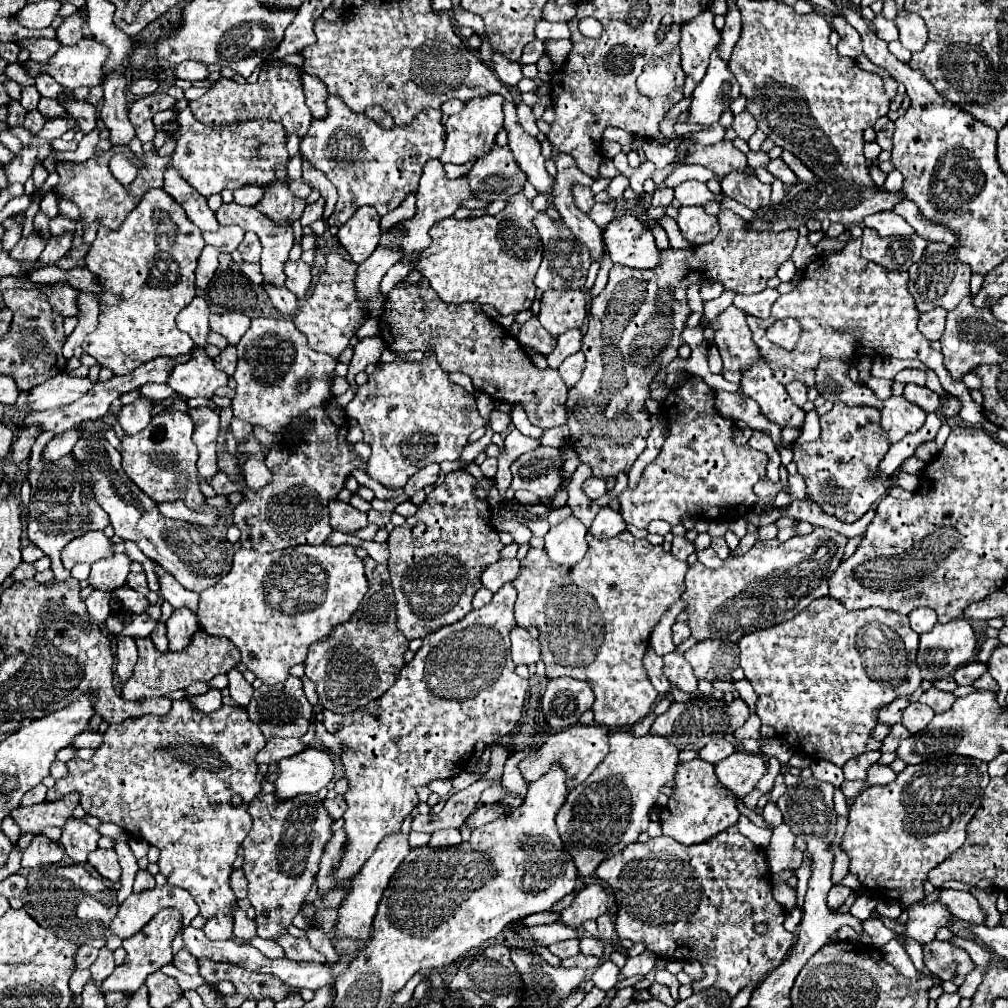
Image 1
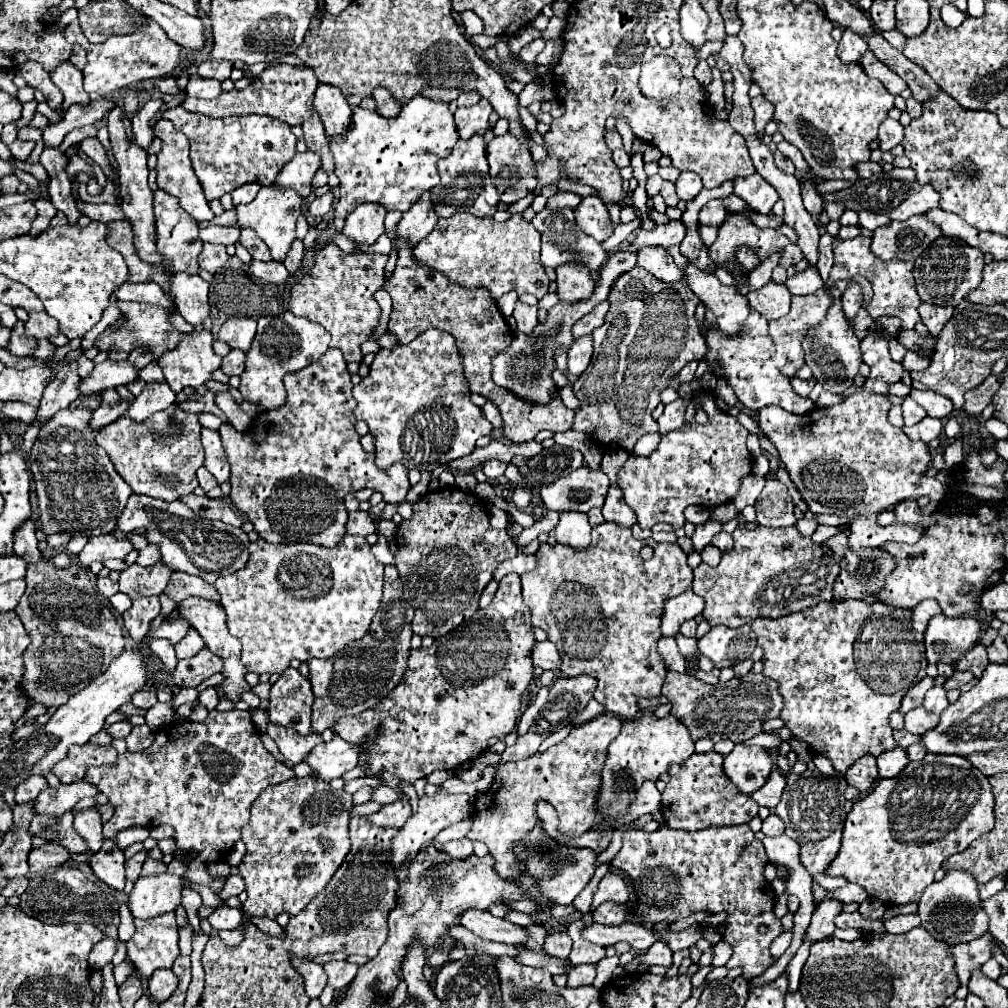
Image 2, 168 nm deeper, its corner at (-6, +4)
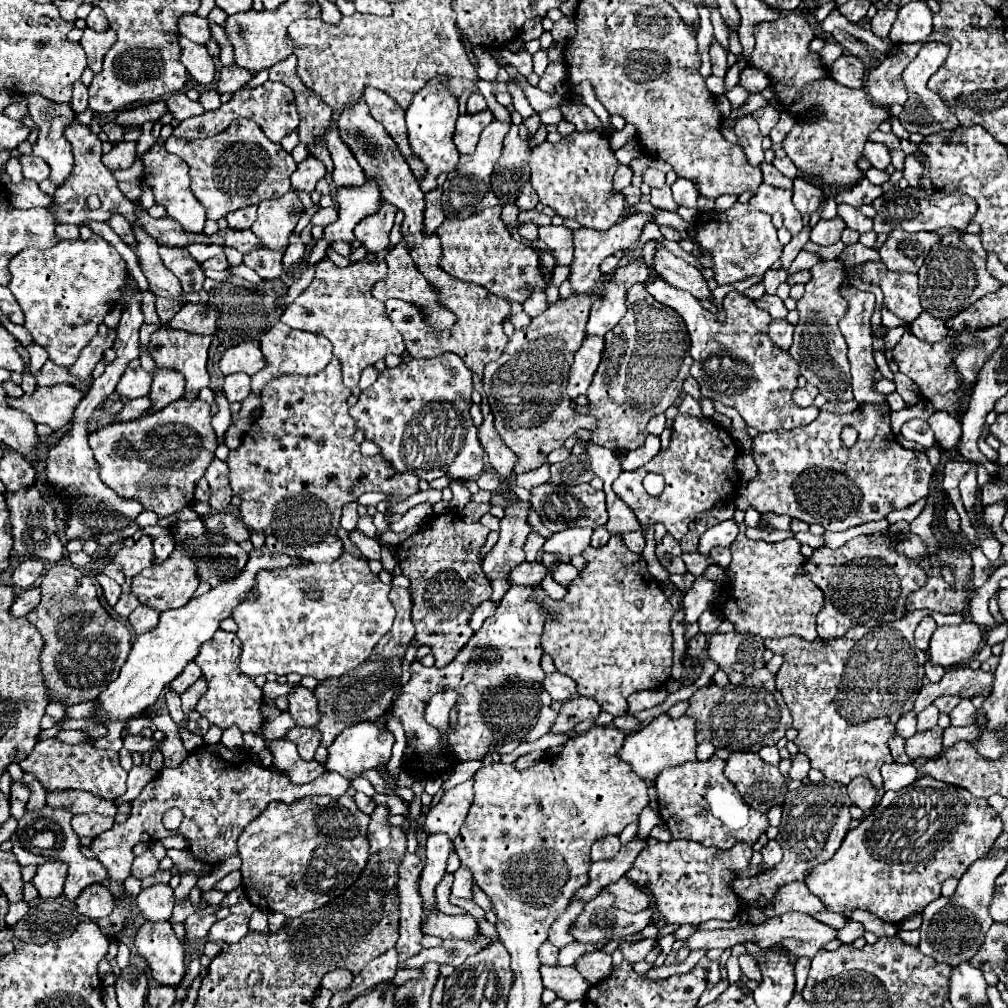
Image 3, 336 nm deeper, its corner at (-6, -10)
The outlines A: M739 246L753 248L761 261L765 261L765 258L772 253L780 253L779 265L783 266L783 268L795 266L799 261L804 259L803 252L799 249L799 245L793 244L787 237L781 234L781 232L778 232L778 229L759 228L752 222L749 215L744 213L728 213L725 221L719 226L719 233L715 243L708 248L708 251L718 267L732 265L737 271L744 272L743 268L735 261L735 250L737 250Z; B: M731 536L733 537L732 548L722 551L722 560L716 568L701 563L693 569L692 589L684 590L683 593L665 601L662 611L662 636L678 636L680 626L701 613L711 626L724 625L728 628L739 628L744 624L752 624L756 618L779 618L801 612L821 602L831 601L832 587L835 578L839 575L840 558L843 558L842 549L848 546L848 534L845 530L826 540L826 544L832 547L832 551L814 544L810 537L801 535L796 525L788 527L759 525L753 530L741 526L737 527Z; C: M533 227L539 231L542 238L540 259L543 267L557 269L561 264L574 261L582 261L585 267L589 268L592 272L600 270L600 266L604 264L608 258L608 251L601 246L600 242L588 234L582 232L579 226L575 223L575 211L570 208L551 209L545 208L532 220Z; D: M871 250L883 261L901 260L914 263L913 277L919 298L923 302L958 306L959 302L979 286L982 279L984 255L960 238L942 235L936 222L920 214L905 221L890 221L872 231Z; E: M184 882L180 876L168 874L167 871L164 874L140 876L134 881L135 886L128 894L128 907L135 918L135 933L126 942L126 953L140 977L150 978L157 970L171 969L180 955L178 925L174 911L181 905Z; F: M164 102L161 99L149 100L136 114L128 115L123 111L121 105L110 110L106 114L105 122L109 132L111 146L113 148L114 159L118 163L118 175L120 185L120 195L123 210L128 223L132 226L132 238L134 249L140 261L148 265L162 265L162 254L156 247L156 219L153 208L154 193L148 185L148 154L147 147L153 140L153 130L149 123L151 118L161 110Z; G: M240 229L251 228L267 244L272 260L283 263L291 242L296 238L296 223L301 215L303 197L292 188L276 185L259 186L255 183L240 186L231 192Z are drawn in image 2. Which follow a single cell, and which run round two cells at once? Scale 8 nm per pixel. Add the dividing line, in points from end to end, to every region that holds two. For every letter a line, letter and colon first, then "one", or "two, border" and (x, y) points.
A: one
B: two, border (692, 589), (694, 593), (703, 599), (702, 613)
C: one
D: two, border (941, 235), (916, 258), (914, 263)
E: two, border (173, 911), (166, 911), (146, 919), (135, 919)
F: two, border (129, 116), (131, 139), (144, 149)
G: two, border (262, 187), (249, 202), (235, 207)

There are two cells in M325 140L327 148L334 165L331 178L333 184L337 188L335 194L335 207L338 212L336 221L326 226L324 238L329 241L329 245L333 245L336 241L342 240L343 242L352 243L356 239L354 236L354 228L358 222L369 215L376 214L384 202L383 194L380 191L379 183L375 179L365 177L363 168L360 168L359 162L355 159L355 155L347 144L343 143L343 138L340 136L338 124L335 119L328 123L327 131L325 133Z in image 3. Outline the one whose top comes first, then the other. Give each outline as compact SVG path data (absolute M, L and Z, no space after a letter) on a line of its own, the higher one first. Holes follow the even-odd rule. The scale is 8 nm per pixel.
M335 119L328 123L325 140L334 165L331 176L334 186L339 189L339 187L358 187L364 184L363 168L360 168L359 162L347 144L343 143Z
M365 177L358 187L339 187L335 194L336 221L326 226L324 238L333 245L336 241L352 243L356 239L354 228L369 215L376 214L384 202L379 183Z

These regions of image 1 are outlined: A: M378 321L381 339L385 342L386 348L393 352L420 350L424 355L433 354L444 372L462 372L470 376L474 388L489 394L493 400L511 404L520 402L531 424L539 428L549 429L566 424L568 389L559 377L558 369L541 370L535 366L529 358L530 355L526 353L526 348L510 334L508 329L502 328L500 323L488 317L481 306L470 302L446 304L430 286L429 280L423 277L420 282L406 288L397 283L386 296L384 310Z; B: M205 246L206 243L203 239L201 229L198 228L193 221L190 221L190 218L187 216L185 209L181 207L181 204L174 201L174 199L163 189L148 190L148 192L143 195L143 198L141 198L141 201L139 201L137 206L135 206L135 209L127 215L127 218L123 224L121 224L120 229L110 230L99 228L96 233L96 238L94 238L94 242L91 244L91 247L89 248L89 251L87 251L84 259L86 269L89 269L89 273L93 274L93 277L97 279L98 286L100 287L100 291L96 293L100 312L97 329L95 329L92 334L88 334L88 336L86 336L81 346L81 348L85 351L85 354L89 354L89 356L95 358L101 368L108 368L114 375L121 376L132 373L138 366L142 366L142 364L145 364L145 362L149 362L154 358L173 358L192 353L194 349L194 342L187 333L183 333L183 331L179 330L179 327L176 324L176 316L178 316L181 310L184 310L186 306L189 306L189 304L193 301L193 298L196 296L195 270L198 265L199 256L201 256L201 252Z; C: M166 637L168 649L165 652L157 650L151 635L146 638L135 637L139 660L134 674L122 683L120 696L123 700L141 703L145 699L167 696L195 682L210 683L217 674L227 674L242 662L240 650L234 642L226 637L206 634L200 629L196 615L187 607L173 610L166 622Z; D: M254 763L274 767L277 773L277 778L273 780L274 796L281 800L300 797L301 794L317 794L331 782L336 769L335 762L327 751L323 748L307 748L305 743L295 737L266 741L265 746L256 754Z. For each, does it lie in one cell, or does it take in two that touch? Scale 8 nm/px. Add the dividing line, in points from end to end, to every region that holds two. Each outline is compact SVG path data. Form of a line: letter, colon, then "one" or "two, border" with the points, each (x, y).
A: one
B: one
C: two, border (199, 629), (190, 636), (189, 642), (184, 647), (178, 650), (167, 649)
D: two, border (306, 747), (293, 755), (283, 757), (274, 766)

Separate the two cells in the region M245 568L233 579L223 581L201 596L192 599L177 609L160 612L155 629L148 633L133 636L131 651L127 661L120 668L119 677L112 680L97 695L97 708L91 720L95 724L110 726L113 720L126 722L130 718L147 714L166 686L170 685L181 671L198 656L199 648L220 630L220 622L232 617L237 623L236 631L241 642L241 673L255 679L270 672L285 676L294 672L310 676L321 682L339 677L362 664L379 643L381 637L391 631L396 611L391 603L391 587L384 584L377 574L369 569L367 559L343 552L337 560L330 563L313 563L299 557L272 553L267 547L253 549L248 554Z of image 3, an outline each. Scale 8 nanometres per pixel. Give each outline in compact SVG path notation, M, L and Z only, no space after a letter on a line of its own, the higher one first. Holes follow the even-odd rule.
M267 547L261 550L253 549L248 554L249 559L245 568L233 579L223 581L201 596L192 599L177 609L160 612L159 622L155 629L148 633L133 636L131 651L127 661L120 668L119 677L112 680L104 690L97 695L97 708L91 720L95 724L110 726L113 720L126 722L130 718L147 714L166 686L170 685L181 671L198 656L199 648L205 641L209 641L215 632L220 630L220 622L230 618L233 608L246 599L255 585L255 577L260 571L274 570L274 568L290 567L305 561L299 557L286 556L282 553L272 553Z
M343 552L337 560L330 563L313 563L304 562L300 564L291 564L290 567L274 568L274 570L260 571L255 577L255 585L246 599L239 602L237 607L233 608L231 617L237 623L238 630L236 631L239 641L241 642L240 654L240 669L241 673L255 679L258 676L265 676L270 672L277 674L277 676L285 676L294 672L303 676L310 676L316 681L321 682L325 679L332 679L332 677L339 677L348 671L353 670L362 664L373 651L375 645L379 643L381 637L387 635L391 631L391 627L395 620L396 611L391 603L389 592L391 587L389 584L384 584L377 574L373 574L369 569L367 559L359 558Z

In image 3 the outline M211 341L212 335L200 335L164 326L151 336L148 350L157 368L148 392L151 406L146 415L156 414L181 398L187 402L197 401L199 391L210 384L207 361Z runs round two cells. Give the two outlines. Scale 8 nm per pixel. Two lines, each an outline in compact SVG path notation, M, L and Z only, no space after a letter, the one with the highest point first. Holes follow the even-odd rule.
M164 326L151 336L148 348L151 358L155 360L158 368L171 369L183 375L185 387L182 398L187 402L197 401L199 391L210 384L207 361L211 341L212 335L200 335L184 330L168 329Z
M156 368L153 383L148 392L151 406L146 415L156 414L168 404L180 400L184 394L184 378L171 369Z

